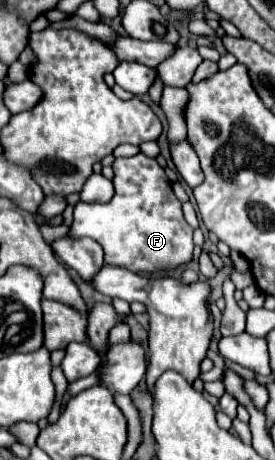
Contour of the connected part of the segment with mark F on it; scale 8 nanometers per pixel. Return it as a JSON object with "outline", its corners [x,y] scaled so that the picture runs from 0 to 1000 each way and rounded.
{"outline":[[[498,333],[484,341],[433,341],[411,354],[418,372],[418,428],[396,441],[302,441],[287,437],[273,446],[273,476],[258,489],[251,511],[258,515],[331,515],[345,520],[375,546],[382,546],[382,572],[418,580],[455,580],[484,593],[564,593],[564,589],[607,589],[636,585],[651,576],[673,576],[702,563],[702,498],[665,472],[658,437],[636,428],[622,398],[593,372],[593,363],[520,337]]]}

